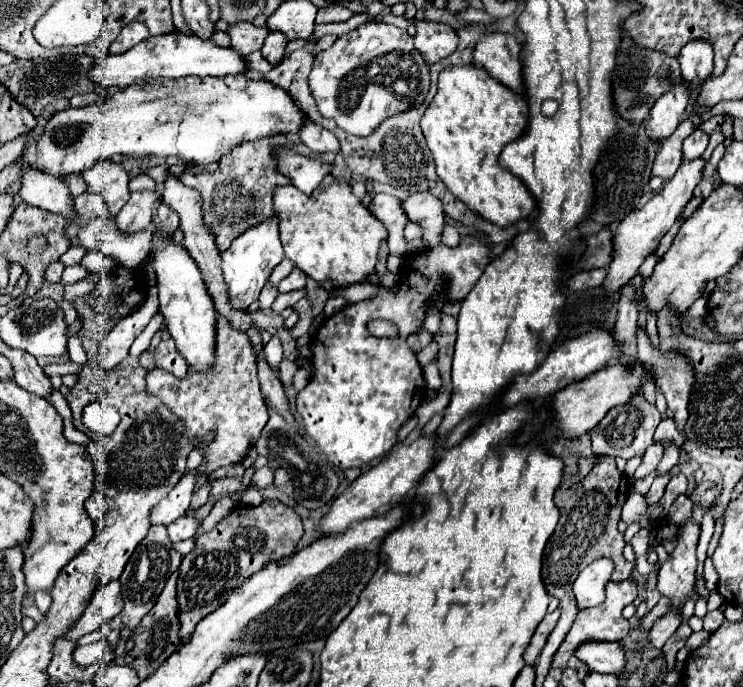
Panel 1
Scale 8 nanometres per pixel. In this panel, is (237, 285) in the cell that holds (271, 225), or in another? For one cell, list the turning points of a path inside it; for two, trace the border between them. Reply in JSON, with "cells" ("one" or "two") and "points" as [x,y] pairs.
{"cells":"one","points":[[268,237],[255,257]]}

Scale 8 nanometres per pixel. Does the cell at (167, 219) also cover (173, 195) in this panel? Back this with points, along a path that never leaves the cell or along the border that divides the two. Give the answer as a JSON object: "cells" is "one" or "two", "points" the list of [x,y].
{"cells":"two","points":[[161,201],[164,201],[165,205],[168,205],[171,209],[173,209],[173,211],[177,212],[177,215],[180,215],[180,227]]}

